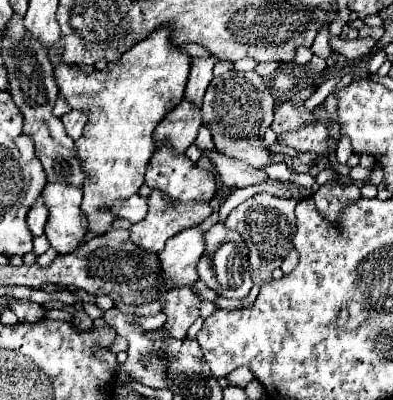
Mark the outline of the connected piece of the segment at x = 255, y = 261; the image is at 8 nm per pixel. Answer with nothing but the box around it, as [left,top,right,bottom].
[224,193,298,285]

